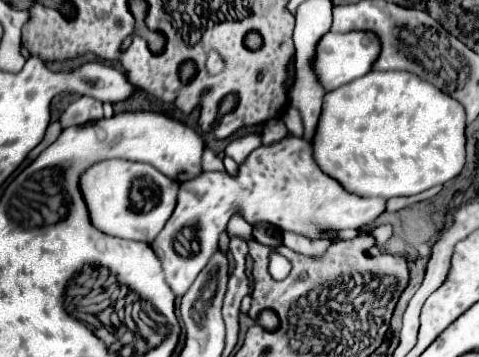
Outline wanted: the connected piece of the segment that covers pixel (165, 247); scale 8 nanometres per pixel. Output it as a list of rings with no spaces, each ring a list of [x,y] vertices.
[[[283,137],[271,145],[261,145],[249,153],[249,157],[239,165],[237,175],[229,175],[227,171],[203,171],[197,177],[179,185],[179,197],[173,215],[155,237],[155,255],[159,257],[165,273],[165,281],[177,297],[183,297],[191,287],[195,277],[209,263],[211,255],[217,251],[219,235],[225,231],[231,215],[241,215],[247,223],[267,223],[277,229],[277,233],[295,233],[303,235],[311,241],[317,239],[333,239],[335,233],[345,229],[361,229],[363,225],[373,223],[385,211],[383,197],[359,197],[345,191],[335,179],[327,177],[315,163],[309,141],[297,137]]]

